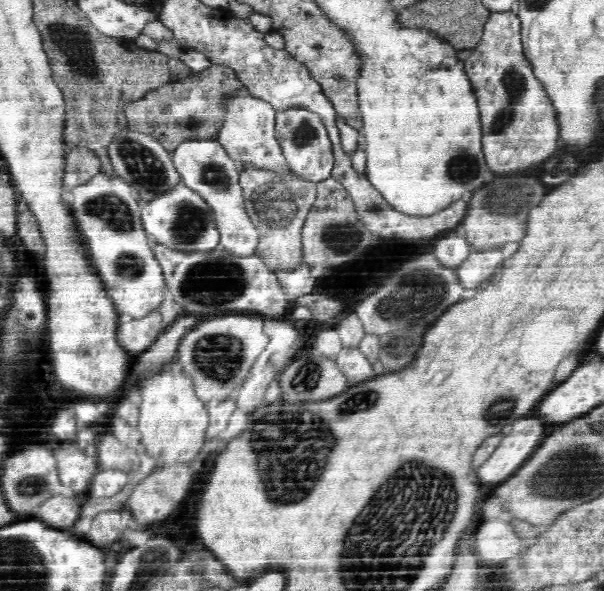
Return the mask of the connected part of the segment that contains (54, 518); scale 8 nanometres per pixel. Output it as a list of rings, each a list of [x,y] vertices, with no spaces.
[[[51,496],[40,504],[37,508],[38,518],[42,522],[48,522],[48,526],[56,526],[56,528],[66,528],[70,526],[74,520],[79,517],[81,506],[76,504],[72,498],[64,498],[64,496]]]

